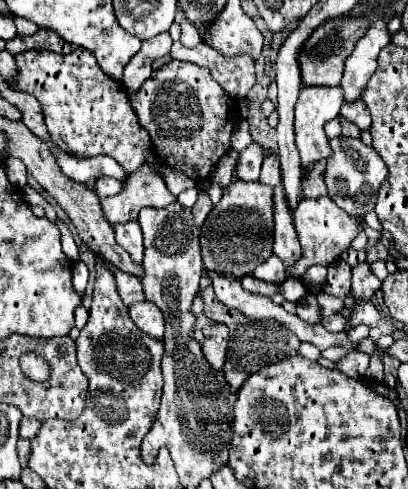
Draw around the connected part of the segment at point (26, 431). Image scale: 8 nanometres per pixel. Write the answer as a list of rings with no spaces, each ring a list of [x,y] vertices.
[[[23,418],[23,420],[21,420],[21,428],[19,428],[19,436],[21,436],[21,438],[31,440],[31,438],[37,434],[37,430],[39,430],[39,428],[41,428],[41,422],[39,422],[39,420]]]

